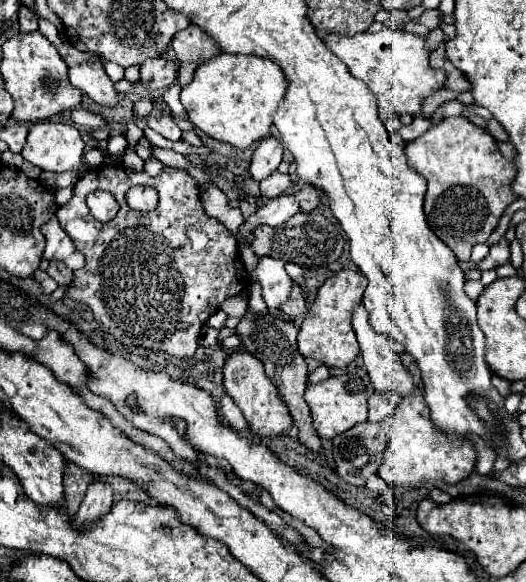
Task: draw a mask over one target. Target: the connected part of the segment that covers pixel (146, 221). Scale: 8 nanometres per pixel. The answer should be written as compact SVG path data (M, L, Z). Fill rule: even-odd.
M98 166L94 170L88 170L86 176L78 178L74 184L74 196L56 212L56 216L72 238L74 246L86 258L84 268L74 270L74 280L66 296L88 304L94 312L96 322L122 344L130 344L132 338L140 338L140 342L132 344L162 350L172 356L192 356L198 348L198 334L206 320L220 308L226 298L246 290L250 282L248 272L240 262L234 234L222 222L210 218L204 212L198 184L186 170L164 168L158 176L148 176L146 172L126 172L124 166ZM136 184L150 184L158 190L156 210L136 212L126 204L126 192ZM94 190L112 192L122 206L116 218L108 224L100 224L90 216L86 194Z

